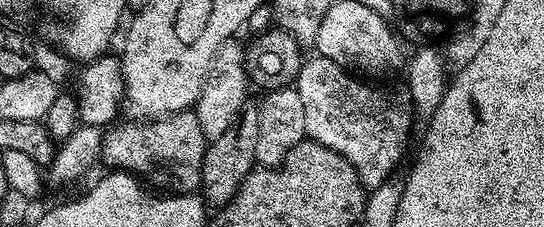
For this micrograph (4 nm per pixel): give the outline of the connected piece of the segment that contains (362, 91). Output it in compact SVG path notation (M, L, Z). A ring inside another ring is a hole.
M318 53L304 58L303 68L293 84L305 104L307 138L341 153L357 169L364 188L374 189L390 180L411 139L413 108L406 94L394 95L379 87L370 87L362 78Z

